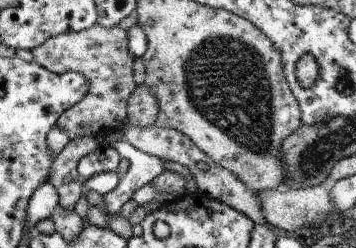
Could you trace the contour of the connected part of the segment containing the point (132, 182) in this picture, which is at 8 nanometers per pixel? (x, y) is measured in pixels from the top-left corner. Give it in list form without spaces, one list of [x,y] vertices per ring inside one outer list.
[[[126,139],[109,143],[109,146],[117,149],[119,155],[130,163],[125,177],[119,180],[119,185],[103,196],[102,210],[107,216],[115,217],[120,215],[121,208],[135,195],[135,191],[151,183],[166,170],[165,160],[142,152]]]

